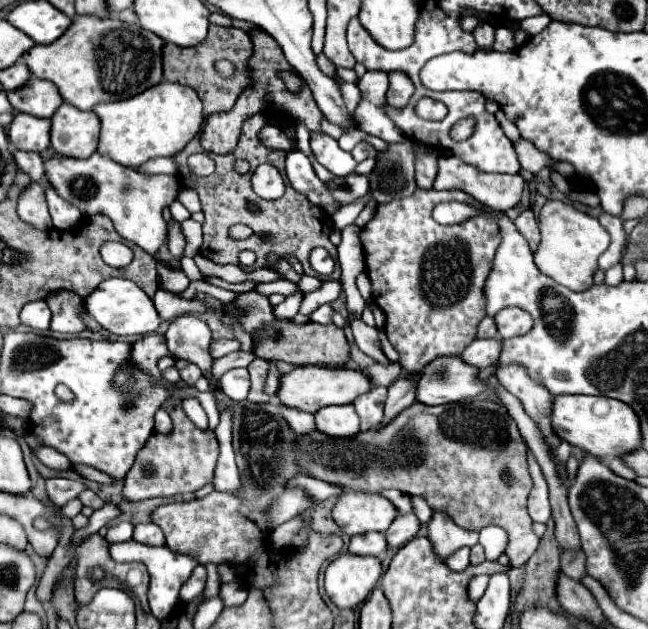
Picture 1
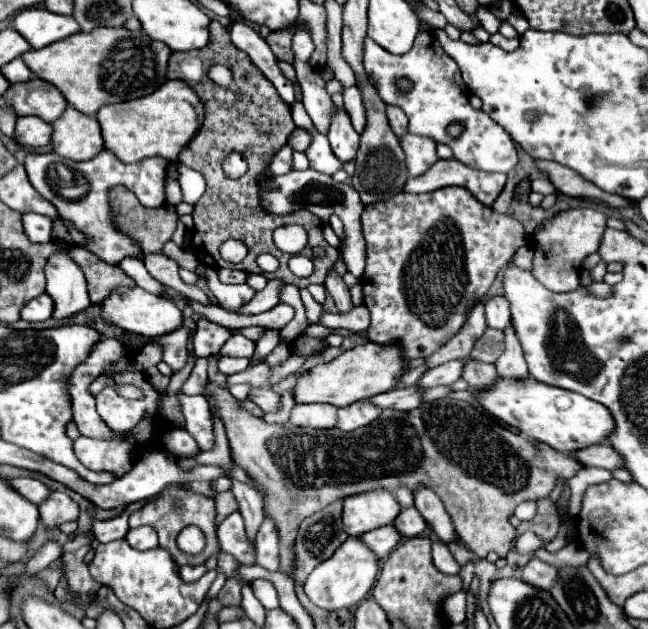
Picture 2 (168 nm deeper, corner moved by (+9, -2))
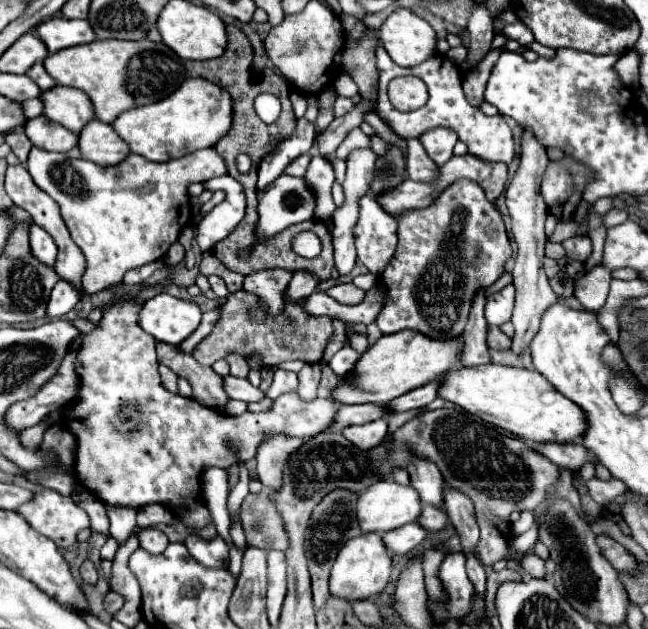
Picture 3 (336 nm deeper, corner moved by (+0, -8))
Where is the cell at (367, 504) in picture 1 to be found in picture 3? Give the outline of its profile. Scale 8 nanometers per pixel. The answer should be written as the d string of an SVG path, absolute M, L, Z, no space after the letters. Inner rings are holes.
M380 480L378 484L374 484L374 488L366 488L366 492L360 494L356 508L362 532L378 532L378 534L400 528L408 522L416 522L420 512L422 512L422 502L418 500L418 492L414 492L410 484L404 486L392 480Z

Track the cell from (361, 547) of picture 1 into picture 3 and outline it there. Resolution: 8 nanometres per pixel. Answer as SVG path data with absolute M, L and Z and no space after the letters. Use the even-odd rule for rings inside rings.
M410 522L394 532L382 534L382 540L392 554L410 554L426 536L426 528L422 528L418 522Z

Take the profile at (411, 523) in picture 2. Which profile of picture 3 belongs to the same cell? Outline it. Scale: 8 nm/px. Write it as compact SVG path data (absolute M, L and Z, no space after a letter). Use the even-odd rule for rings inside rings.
M424 506L424 508L422 508L422 514L420 514L420 518L418 518L418 522L420 522L426 530L430 530L430 532L438 532L438 530L442 530L442 528L446 526L448 516L446 516L444 508Z

